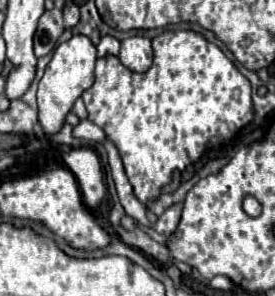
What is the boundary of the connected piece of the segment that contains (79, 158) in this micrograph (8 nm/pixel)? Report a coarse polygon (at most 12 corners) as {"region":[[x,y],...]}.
{"region":[[92,148],[60,154],[76,176],[88,208],[106,194],[102,168]]}

